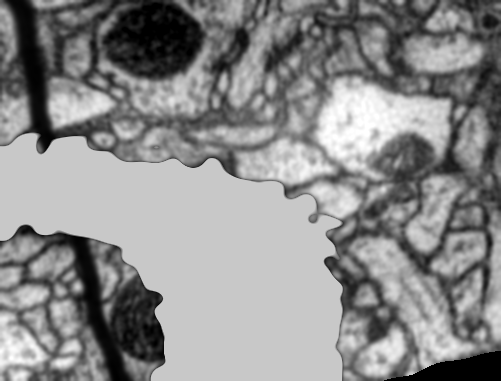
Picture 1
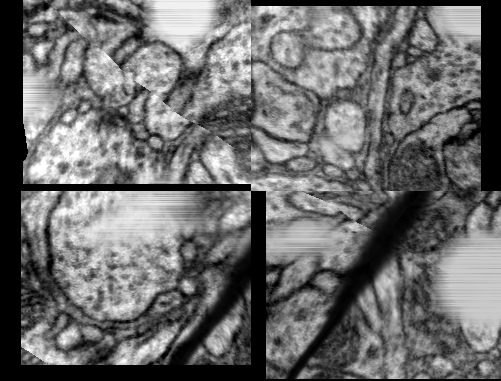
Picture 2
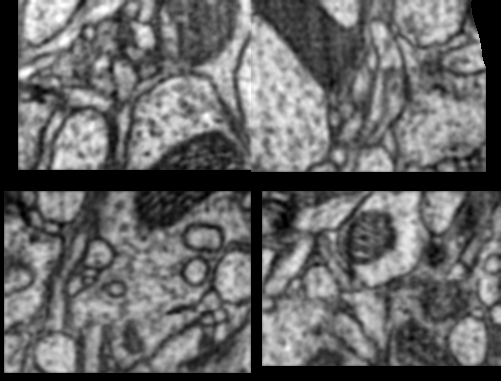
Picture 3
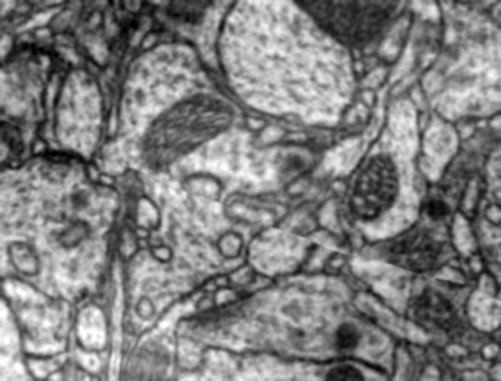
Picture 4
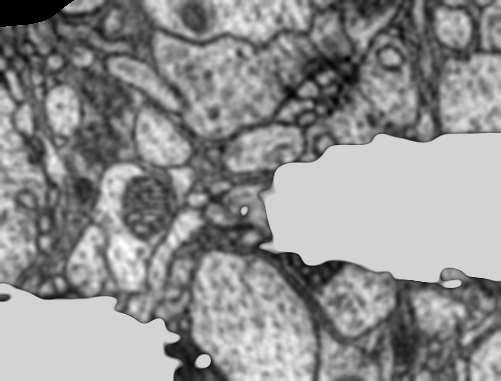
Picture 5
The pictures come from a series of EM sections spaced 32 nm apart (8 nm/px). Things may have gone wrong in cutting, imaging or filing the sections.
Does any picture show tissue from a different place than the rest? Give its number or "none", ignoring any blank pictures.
1

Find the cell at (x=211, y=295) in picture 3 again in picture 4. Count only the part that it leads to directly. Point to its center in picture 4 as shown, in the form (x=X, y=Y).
(x=244, y=274)

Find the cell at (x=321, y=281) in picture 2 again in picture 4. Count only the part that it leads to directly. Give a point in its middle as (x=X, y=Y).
(x=260, y=281)

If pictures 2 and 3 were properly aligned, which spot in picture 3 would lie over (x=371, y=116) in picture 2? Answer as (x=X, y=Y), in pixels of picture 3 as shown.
(x=86, y=341)

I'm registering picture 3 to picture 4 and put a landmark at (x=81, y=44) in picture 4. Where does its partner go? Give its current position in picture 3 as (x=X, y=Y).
(x=86, y=83)

